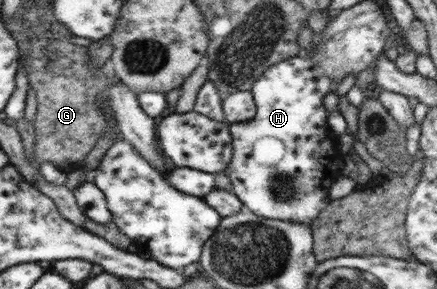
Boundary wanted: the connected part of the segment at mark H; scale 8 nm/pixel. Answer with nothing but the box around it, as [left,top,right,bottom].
[224,56,343,224]

